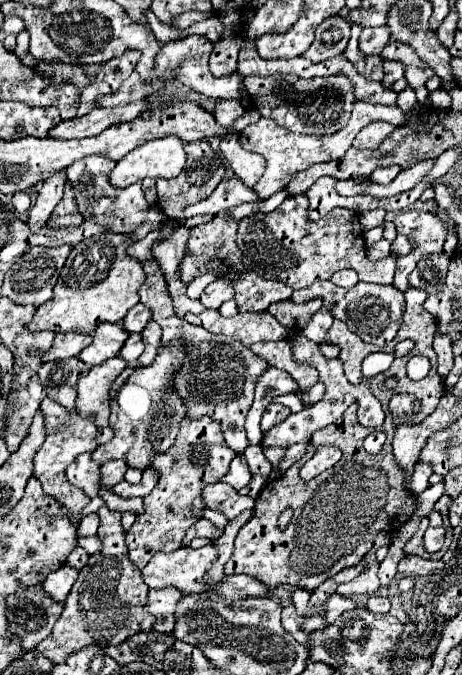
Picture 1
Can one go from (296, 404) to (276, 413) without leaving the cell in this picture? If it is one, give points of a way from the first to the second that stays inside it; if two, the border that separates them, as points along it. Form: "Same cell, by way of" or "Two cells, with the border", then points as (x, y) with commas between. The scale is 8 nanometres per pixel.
Two cells, with the border (273, 402), (286, 406), (291, 412)

